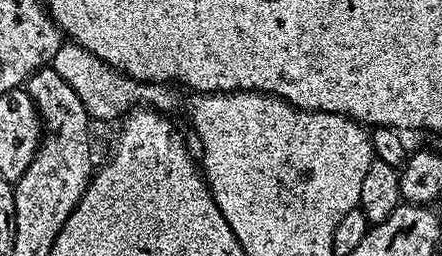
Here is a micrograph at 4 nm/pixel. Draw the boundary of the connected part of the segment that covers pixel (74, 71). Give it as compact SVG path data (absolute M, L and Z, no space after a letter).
M63 41L60 49L56 51L56 57L52 64L54 71L60 73L60 78L68 81L68 86L80 97L84 109L90 115L91 120L114 119L125 117L131 111L153 108L159 113L169 112L170 95L165 86L156 83L142 83L118 71L112 65L105 63L100 57L88 53L80 45L69 41Z

